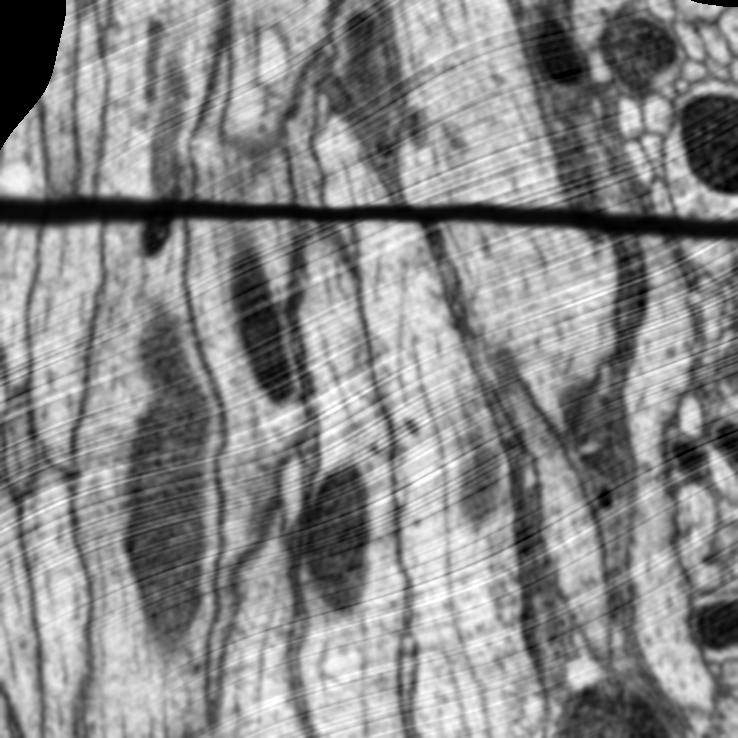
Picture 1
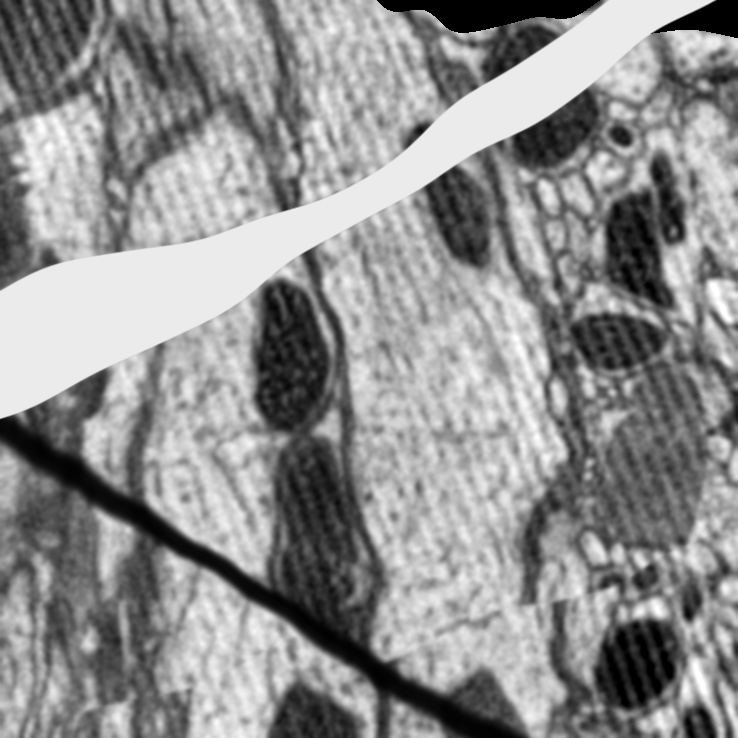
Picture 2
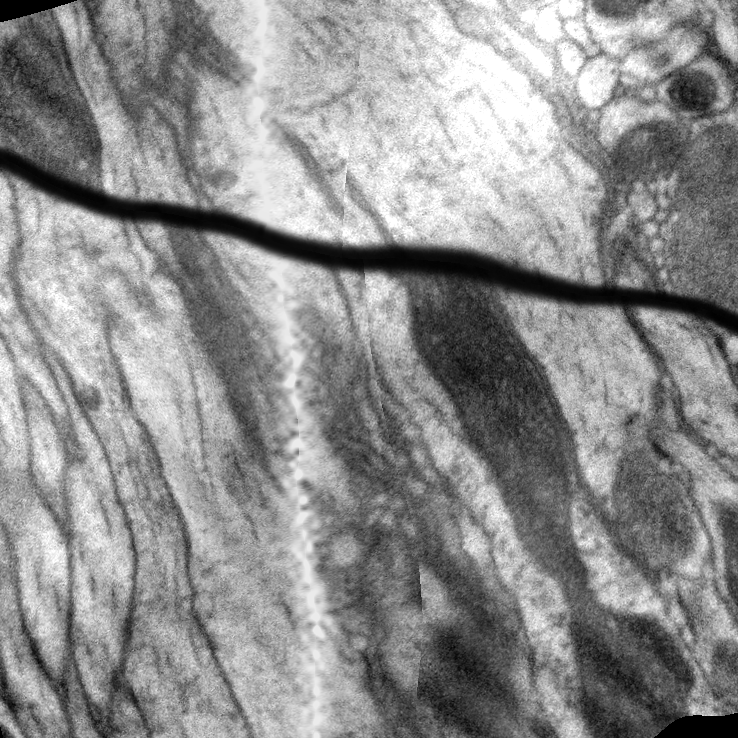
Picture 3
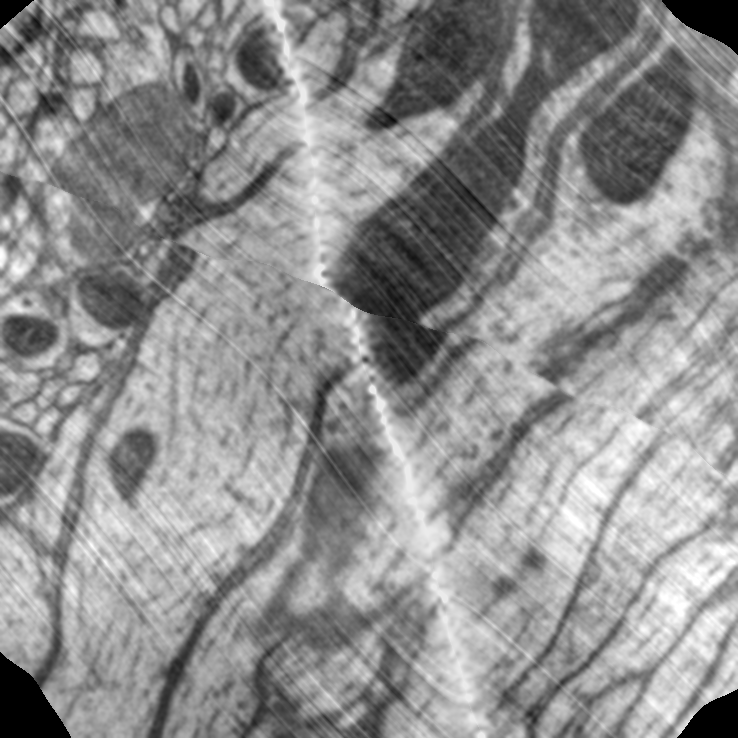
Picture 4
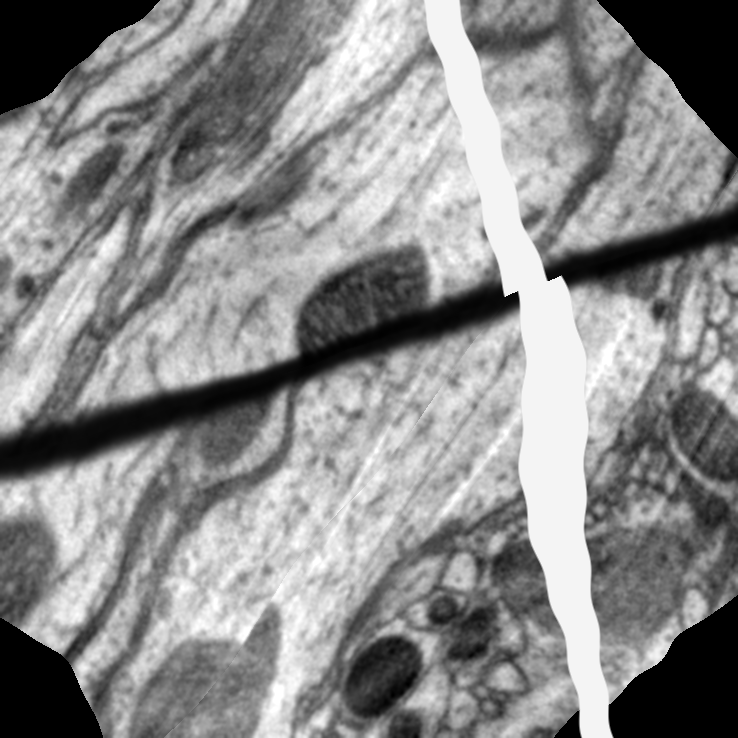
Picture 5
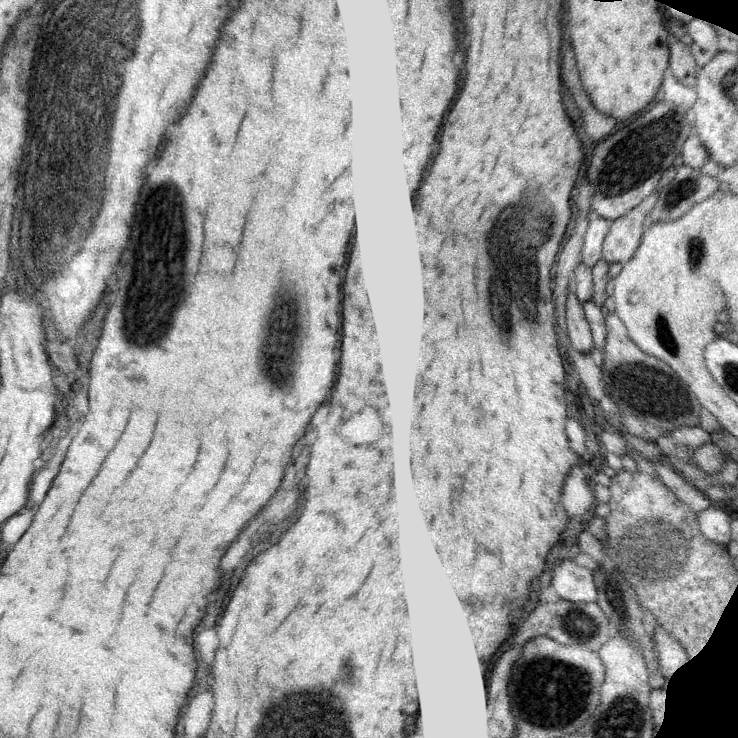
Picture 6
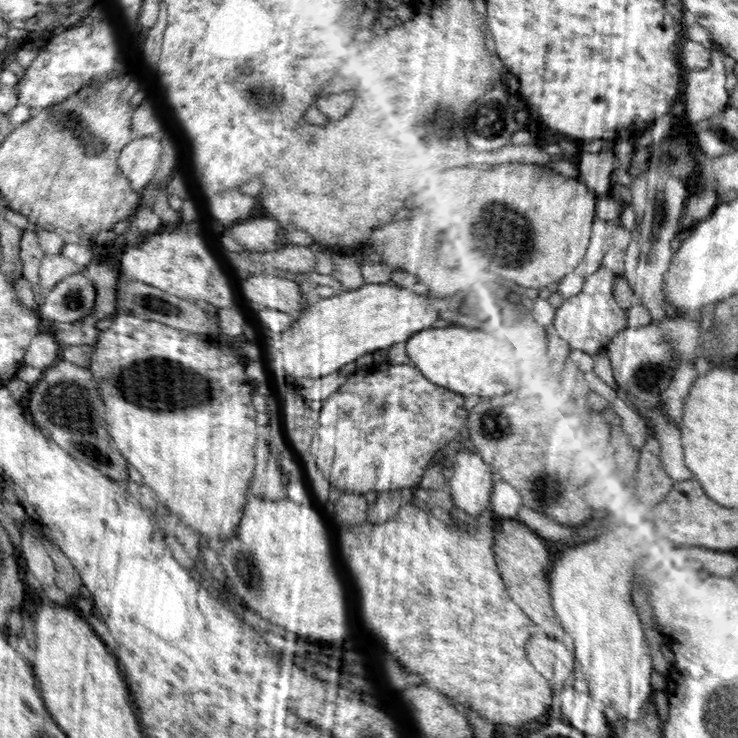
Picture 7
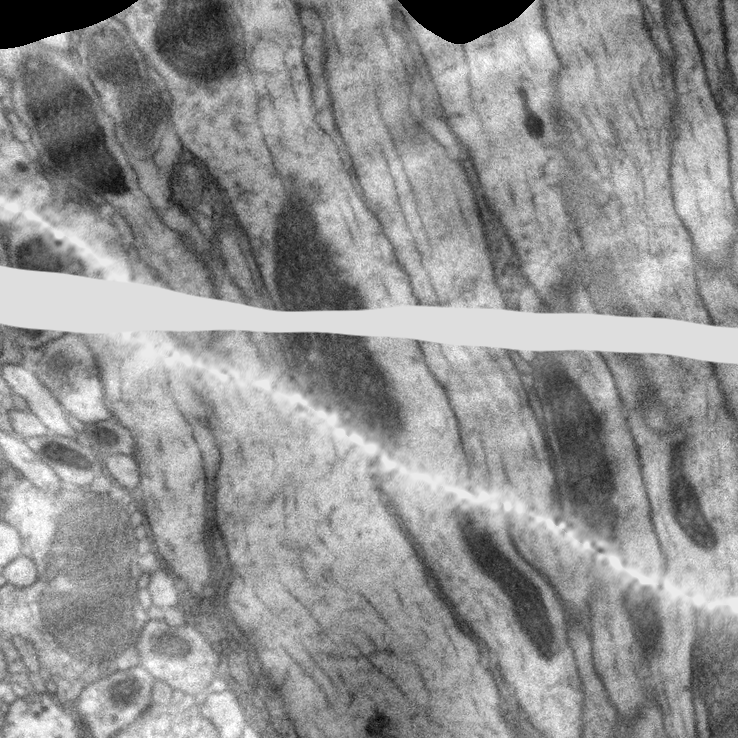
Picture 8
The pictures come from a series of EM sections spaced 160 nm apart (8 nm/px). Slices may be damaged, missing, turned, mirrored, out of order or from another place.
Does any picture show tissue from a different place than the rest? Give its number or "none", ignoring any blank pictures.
7

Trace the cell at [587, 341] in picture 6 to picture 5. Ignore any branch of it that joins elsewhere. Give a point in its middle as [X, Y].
[691, 317]

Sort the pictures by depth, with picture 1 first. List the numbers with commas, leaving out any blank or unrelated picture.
1, 8, 3, 4, 2, 5, 6

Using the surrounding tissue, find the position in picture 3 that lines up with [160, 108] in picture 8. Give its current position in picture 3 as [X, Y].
[676, 600]

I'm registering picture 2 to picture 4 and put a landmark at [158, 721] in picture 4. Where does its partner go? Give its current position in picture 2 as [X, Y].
[260, 22]

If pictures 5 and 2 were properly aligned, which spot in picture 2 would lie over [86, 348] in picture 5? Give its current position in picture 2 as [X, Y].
[113, 550]

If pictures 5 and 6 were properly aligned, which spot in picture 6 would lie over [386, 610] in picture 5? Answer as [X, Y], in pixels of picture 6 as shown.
[516, 626]

